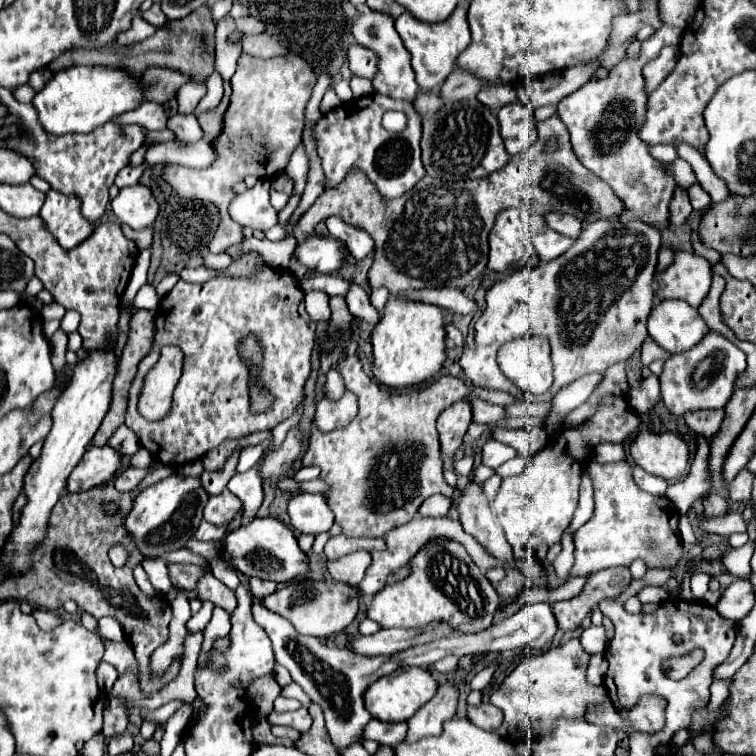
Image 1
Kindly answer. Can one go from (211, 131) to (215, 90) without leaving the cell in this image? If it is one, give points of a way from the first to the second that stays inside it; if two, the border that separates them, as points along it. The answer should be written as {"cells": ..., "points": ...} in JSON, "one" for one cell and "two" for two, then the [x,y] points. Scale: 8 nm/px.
{"cells":"two","points":[[197,117],[199,117],[202,113],[214,110],[215,108],[219,107],[219,104],[221,104],[221,102],[224,100],[224,83]]}

